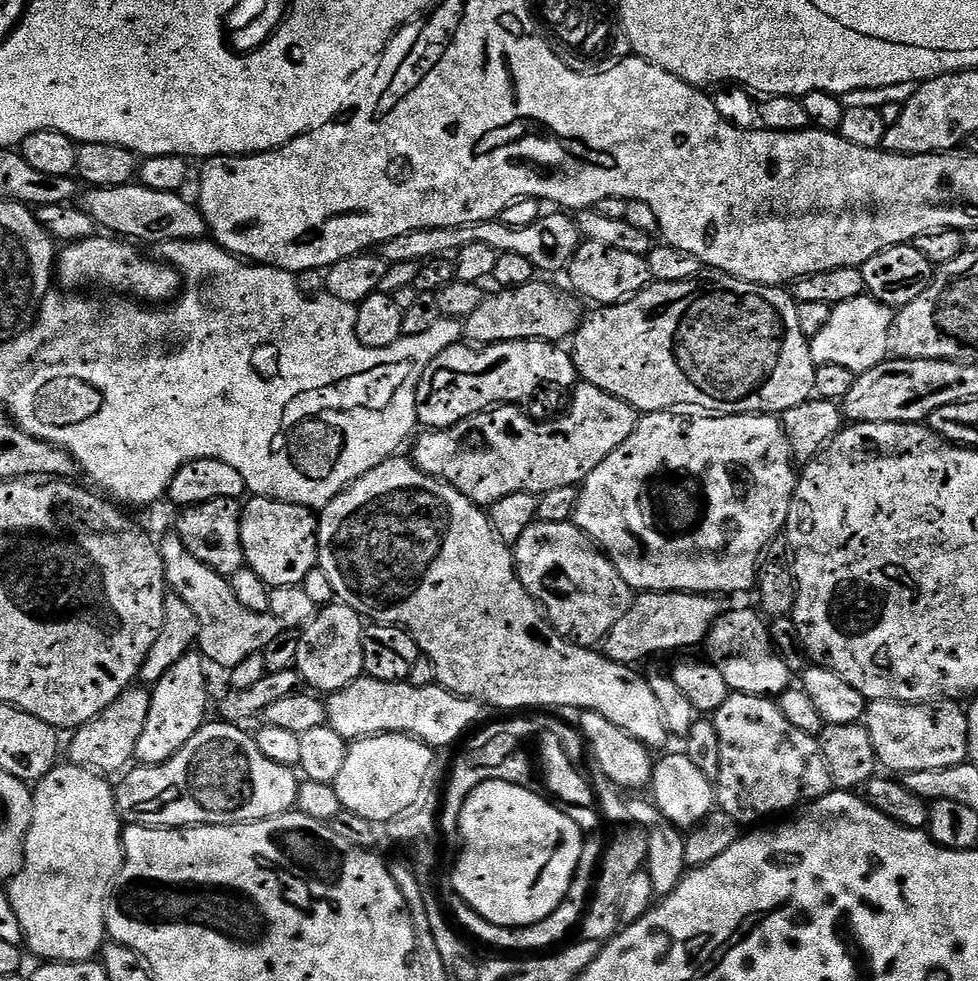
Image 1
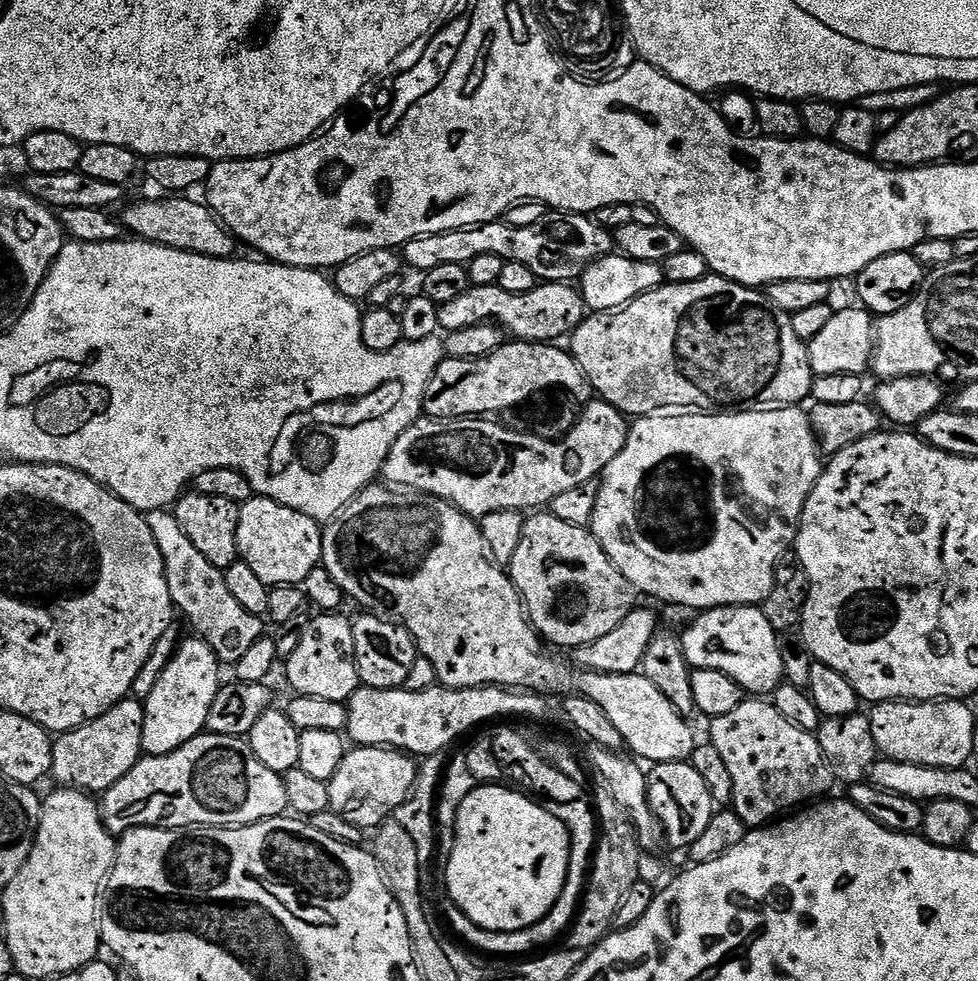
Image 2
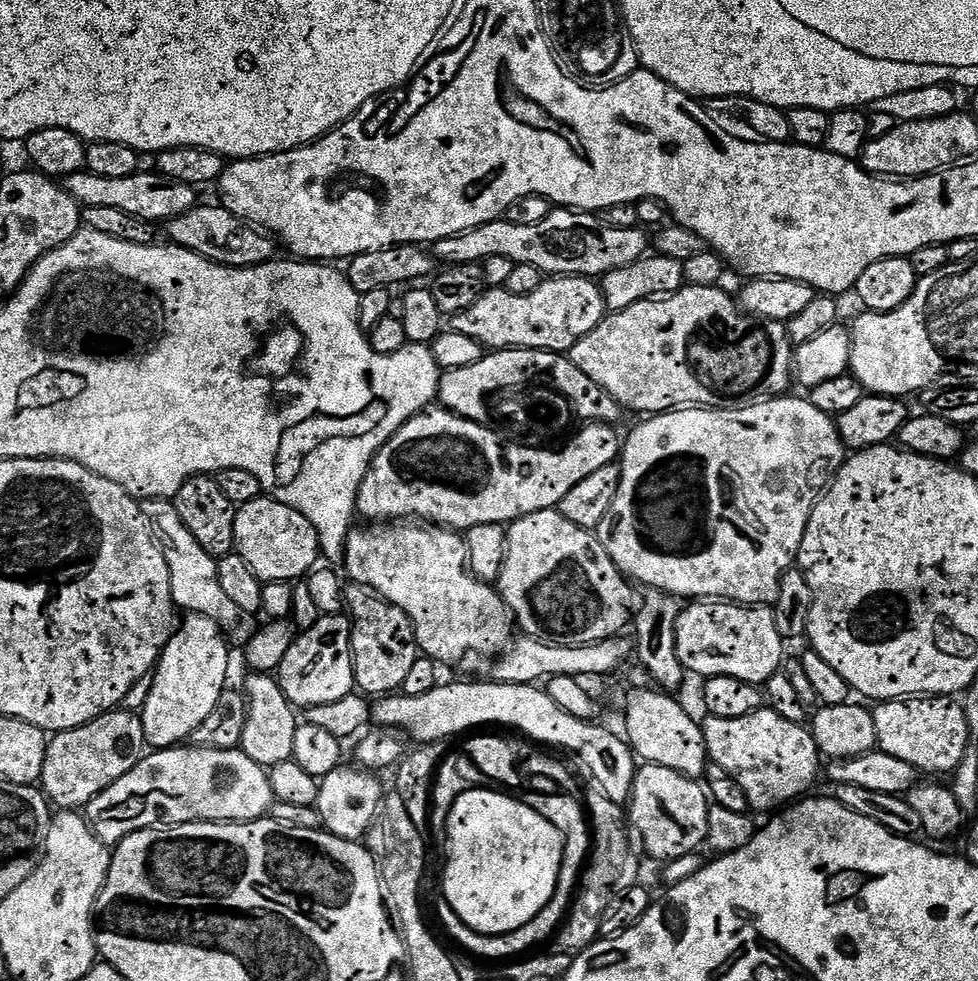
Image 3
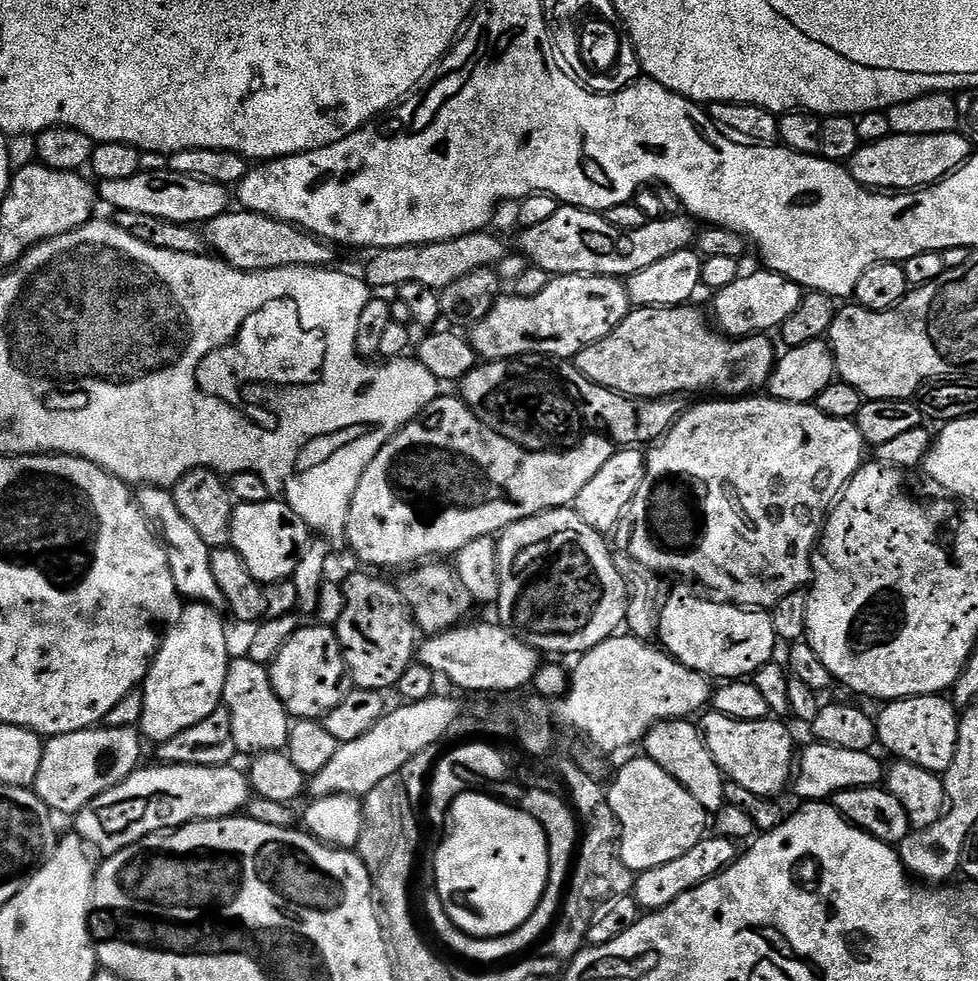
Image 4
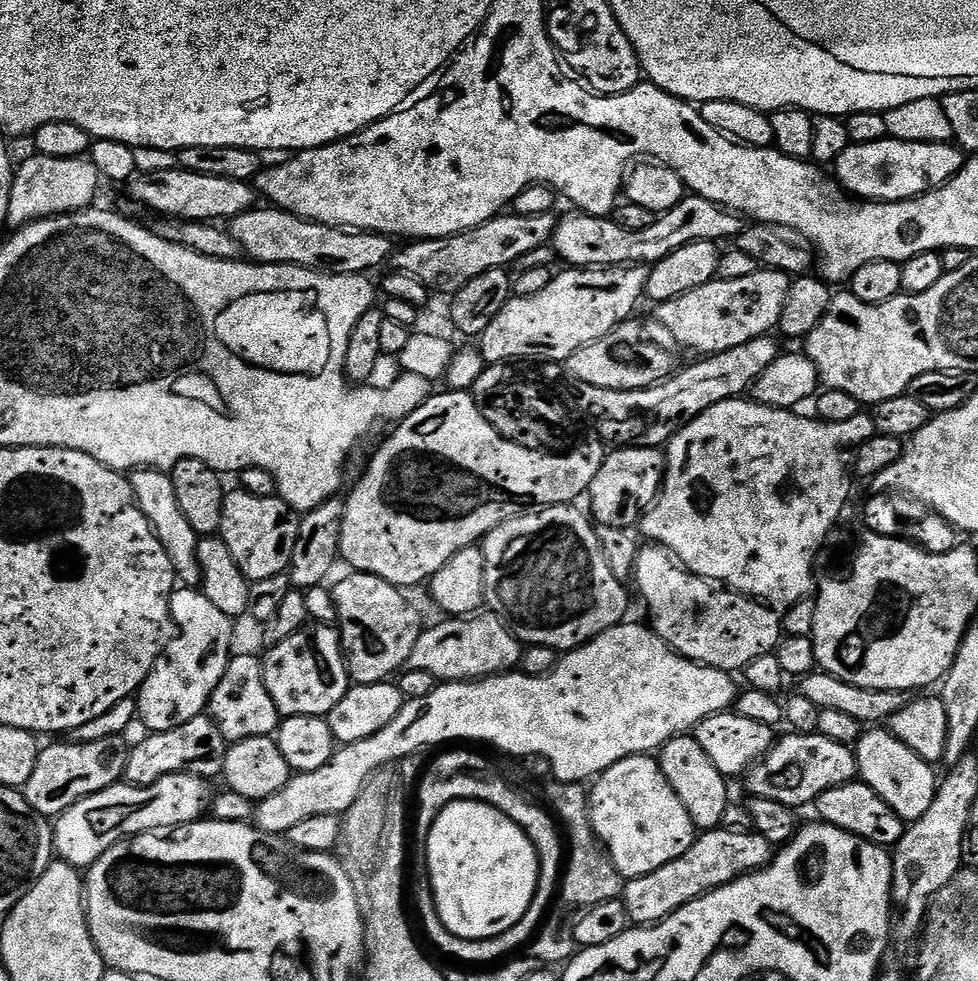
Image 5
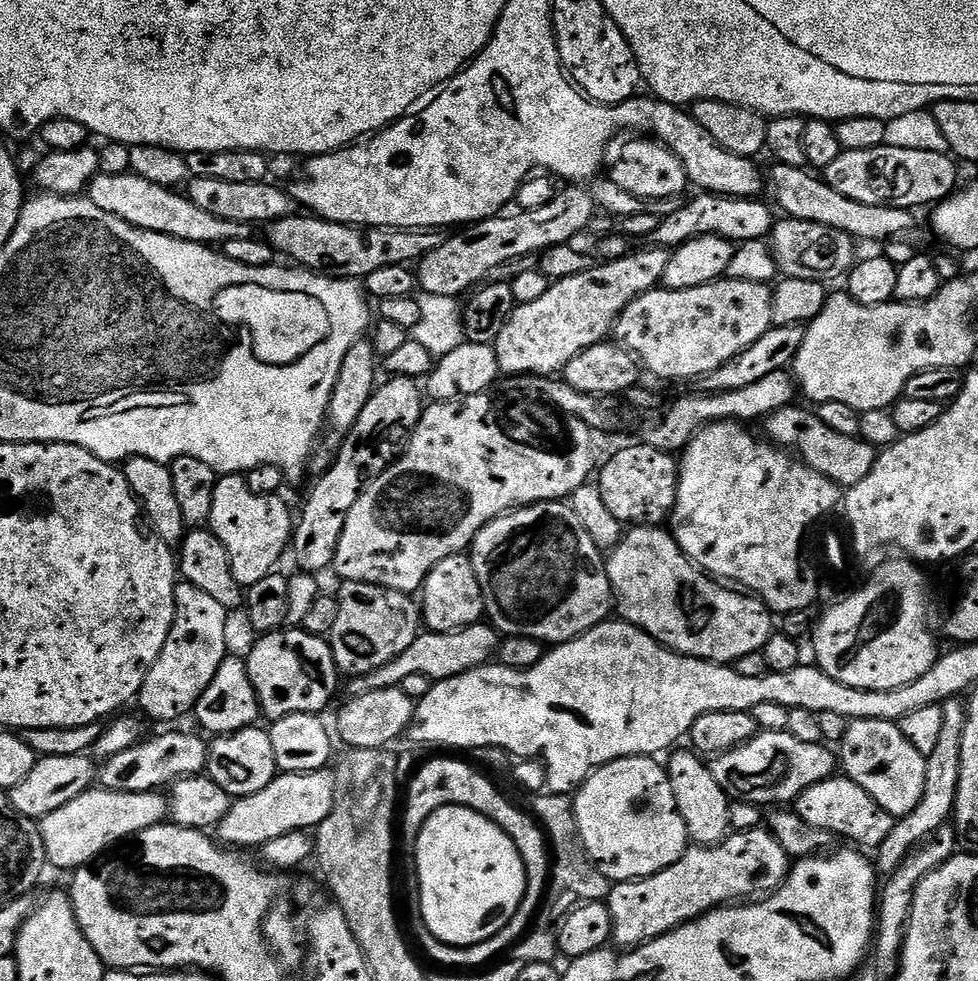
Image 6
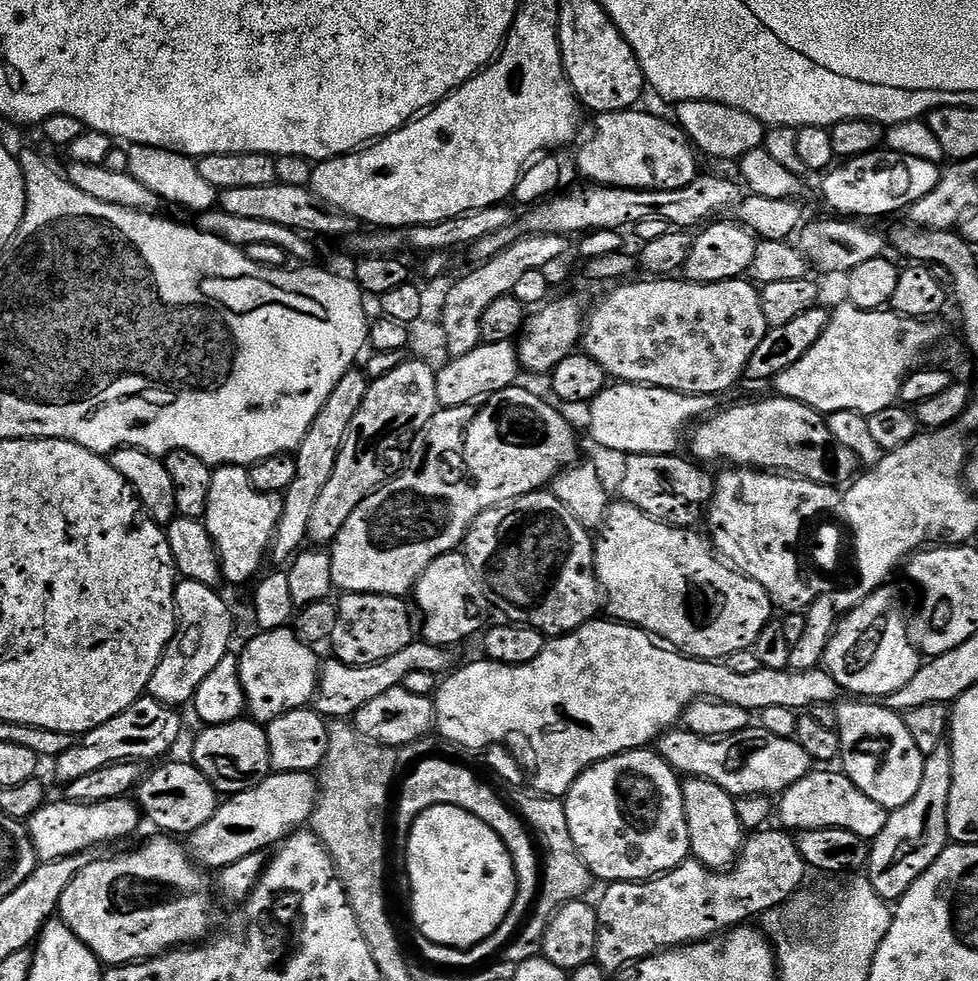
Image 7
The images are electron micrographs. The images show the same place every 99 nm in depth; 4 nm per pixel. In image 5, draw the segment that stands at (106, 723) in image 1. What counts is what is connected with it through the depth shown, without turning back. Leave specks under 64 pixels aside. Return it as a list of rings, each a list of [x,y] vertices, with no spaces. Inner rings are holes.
[[[115,736],[102,738],[102,742],[65,742],[52,744],[49,748],[41,747],[34,774],[30,774],[30,782],[26,782],[22,789],[26,802],[39,816],[55,818],[62,816],[67,808],[74,806],[82,798],[121,783],[129,750],[129,745],[123,744],[124,742],[121,737]]]

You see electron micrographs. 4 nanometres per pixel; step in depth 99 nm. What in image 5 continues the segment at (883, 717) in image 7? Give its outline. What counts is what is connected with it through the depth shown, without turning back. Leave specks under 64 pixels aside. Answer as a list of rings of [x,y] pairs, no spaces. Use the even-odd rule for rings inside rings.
[[[876,726],[865,731],[854,745],[854,751],[859,779],[870,786],[870,790],[874,790],[874,794],[878,794],[878,798],[882,798],[900,818],[911,822],[922,818],[922,814],[930,810],[938,787],[937,769],[918,758],[918,754],[914,754],[914,750],[910,750],[910,746],[906,746],[906,742],[899,740],[891,730]]]

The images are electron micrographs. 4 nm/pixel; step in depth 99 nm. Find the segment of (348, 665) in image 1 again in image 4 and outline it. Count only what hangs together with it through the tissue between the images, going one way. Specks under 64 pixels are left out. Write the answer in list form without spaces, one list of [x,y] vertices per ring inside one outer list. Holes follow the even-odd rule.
[[[312,622],[309,628],[297,628],[290,642],[286,642],[286,646],[282,646],[280,653],[272,660],[270,671],[274,690],[282,706],[286,706],[289,717],[320,720],[340,704],[340,679],[345,679],[346,676],[344,651],[340,649],[335,627]]]

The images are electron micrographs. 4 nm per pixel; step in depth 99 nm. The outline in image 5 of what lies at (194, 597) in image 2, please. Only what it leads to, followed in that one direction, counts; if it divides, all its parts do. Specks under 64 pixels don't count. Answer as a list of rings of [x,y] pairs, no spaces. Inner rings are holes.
[[[138,468],[131,473],[130,479],[136,495],[136,505],[142,510],[146,522],[150,522],[158,542],[162,542],[162,550],[166,550],[174,566],[177,581],[184,586],[199,585],[198,546],[201,537],[190,527],[189,520],[183,516],[182,509],[178,506],[178,497],[174,494],[171,475],[158,468]]]

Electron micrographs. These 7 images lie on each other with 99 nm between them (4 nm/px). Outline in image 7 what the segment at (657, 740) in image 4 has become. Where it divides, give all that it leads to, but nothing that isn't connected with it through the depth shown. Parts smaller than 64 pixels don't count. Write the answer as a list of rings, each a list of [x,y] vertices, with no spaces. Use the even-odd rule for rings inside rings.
[[[689,776],[682,784],[682,798],[686,810],[686,826],[690,834],[691,855],[708,868],[727,870],[735,864],[744,849],[746,833],[738,822],[736,797],[709,780]]]

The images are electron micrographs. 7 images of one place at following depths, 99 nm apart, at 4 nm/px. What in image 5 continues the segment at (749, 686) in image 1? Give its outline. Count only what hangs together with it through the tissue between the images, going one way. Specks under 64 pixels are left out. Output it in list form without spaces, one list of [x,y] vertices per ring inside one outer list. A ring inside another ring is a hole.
[[[641,547],[636,556],[635,580],[641,598],[648,603],[653,633],[687,660],[732,674],[735,668],[743,670],[754,658],[775,652],[780,647],[782,616],[777,609],[713,586],[677,563],[672,553],[664,548]]]

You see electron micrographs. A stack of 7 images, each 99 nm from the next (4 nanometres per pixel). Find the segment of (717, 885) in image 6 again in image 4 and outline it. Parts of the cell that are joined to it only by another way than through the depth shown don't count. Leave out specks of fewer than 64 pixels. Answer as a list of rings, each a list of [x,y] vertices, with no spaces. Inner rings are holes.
[[[715,834],[700,840],[694,850],[686,850],[682,858],[674,858],[674,862],[666,862],[666,866],[654,866],[654,870],[646,870],[635,877],[630,895],[636,899],[636,904],[645,913],[657,912],[674,898],[682,898],[686,890],[694,890],[702,882],[717,876],[722,870],[726,870],[734,863],[738,855],[738,844],[735,840],[728,840],[724,836]]]

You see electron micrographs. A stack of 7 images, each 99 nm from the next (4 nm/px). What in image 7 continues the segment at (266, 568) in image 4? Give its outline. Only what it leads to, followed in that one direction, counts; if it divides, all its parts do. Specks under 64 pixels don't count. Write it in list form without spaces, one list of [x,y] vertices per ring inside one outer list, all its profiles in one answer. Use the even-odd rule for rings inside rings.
[[[225,464],[217,467],[210,482],[210,498],[206,502],[204,524],[210,538],[214,538],[220,552],[220,565],[224,579],[230,585],[244,584],[257,579],[260,567],[269,555],[272,538],[282,518],[283,499],[274,494],[262,494],[254,490],[248,477],[248,468],[239,464]]]

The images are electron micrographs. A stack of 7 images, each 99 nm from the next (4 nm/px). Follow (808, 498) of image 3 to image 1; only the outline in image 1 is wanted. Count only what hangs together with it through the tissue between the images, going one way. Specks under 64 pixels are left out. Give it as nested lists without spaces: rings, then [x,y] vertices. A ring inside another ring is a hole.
[[[676,410],[650,412],[639,417],[634,434],[598,470],[594,470],[579,485],[580,498],[574,523],[595,547],[599,548],[622,578],[637,593],[641,592],[695,592],[698,596],[716,596],[720,592],[748,592],[757,587],[762,557],[773,540],[788,527],[790,502],[798,479],[798,468],[792,459],[792,447],[783,423],[772,414],[750,416],[717,416],[715,414],[681,414]]]

